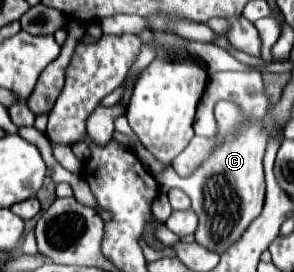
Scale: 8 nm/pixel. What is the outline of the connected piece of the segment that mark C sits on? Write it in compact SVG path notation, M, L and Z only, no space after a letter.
M216 72L210 78L206 94L202 98L234 102L242 112L242 120L210 150L208 158L196 168L192 176L180 178L174 170L164 170L162 174L156 176L156 180L160 184L160 190L180 188L190 196L192 210L200 218L200 226L196 230L198 244L220 254L220 250L224 250L230 242L234 242L234 238L242 234L242 230L246 230L246 226L262 212L264 206L266 184L264 184L262 158L268 142L264 116L270 102L264 90L262 74L238 74L238 72Z

